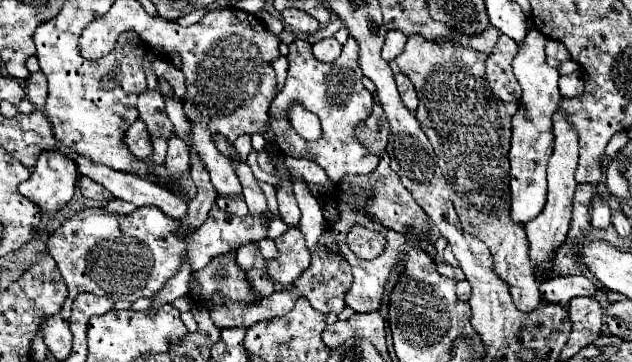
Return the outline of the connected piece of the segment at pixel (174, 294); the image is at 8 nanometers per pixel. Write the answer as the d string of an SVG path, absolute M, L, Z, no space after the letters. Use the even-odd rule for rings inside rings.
M182 262L180 272L178 272L176 276L172 276L172 278L168 280L168 286L164 286L164 290L160 290L160 292L156 294L156 298L152 300L148 312L154 312L156 308L164 306L166 302L172 302L172 300L176 300L176 298L180 298L180 296L186 296L186 294L188 294L190 274L192 274L190 264L188 264L188 262Z

